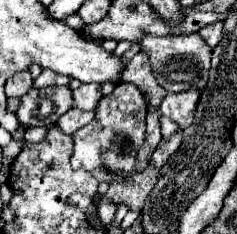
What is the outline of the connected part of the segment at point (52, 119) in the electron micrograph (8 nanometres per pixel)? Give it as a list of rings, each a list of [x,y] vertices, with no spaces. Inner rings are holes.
[[[50,86],[40,92],[32,88],[22,96],[16,116],[26,126],[46,126],[56,124],[56,120],[70,108],[74,108],[74,98],[68,86]]]

